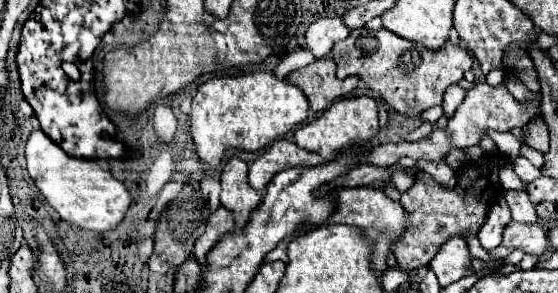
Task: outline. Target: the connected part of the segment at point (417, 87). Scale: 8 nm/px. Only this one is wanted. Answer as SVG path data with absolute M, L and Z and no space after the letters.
M386 29L352 31L348 39L338 41L332 47L332 59L336 63L338 79L346 79L348 75L360 77L368 89L404 117L416 117L422 111L440 105L446 87L458 83L464 77L464 71L472 67L472 55L458 45L446 43L440 51L428 51L420 43L402 39Z

